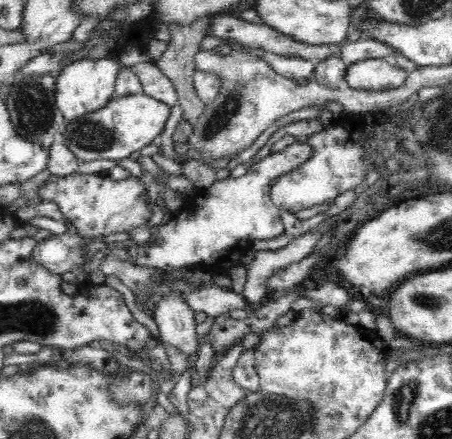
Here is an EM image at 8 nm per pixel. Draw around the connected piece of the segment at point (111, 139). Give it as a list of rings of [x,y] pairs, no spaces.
[[[146,93],[113,96],[106,106],[96,112],[88,112],[74,122],[66,122],[58,138],[76,155],[78,160],[122,160],[134,152],[149,148],[157,142],[170,118],[170,107]]]

